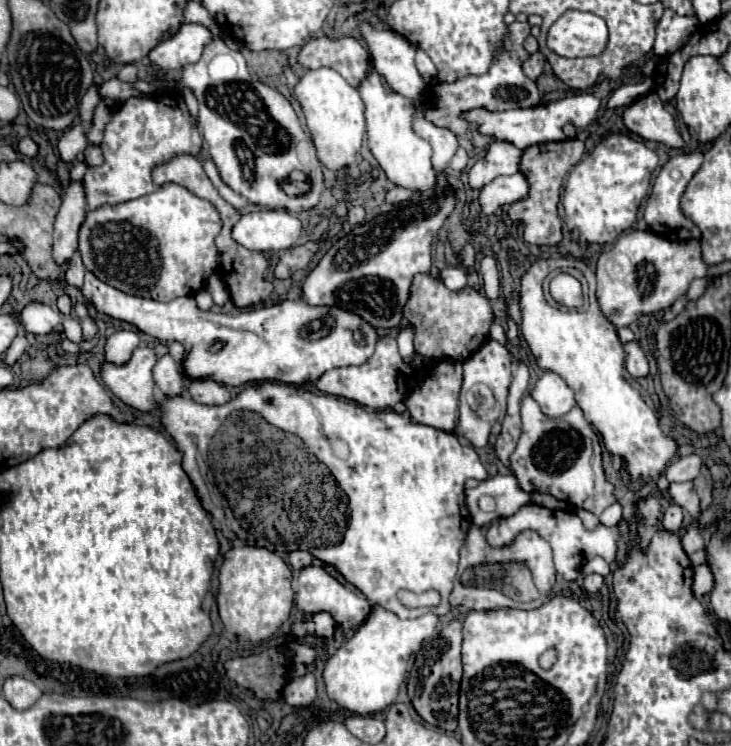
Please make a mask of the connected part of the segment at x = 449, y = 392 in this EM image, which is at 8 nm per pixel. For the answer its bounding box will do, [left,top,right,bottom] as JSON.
[405,361,463,433]

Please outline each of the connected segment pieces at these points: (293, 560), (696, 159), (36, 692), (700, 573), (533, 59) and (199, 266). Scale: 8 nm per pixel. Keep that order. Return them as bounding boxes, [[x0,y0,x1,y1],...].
[[289,551,313,569],[643,151,703,239],[3,677,43,709],[693,565,713,599],[523,53,545,79],[79,185,221,301]]

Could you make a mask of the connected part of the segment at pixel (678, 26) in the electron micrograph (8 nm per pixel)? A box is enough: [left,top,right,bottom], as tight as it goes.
[655,9,700,57]

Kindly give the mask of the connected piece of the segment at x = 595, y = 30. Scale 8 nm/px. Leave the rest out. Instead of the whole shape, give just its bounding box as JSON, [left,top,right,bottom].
[547,11,607,57]

